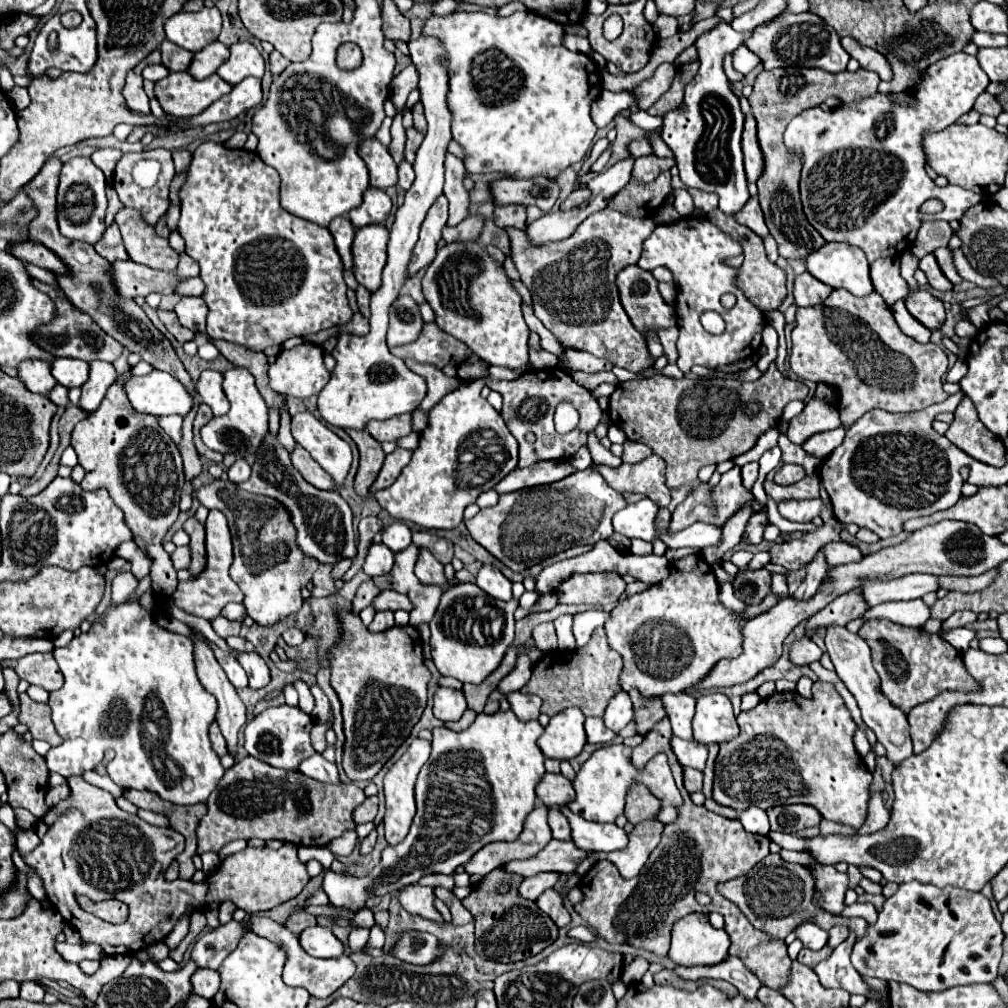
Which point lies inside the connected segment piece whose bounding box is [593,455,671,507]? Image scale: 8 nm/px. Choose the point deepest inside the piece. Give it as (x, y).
(648, 477)

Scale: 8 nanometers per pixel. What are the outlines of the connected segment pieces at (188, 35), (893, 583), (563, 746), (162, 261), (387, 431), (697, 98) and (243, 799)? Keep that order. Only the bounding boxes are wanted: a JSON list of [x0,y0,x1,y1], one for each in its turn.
[[165,7,221,53],[859,573,937,605],[537,707,587,761],[115,209,179,271],[367,413,413,441],[663,21,751,215],[197,759,365,853]]

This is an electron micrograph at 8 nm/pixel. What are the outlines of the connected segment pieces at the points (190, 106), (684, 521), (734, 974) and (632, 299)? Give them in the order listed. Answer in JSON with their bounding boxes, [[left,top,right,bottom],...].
[[155,71,231,117],[671,465,759,531],[671,957,761,999],[617,267,677,337]]

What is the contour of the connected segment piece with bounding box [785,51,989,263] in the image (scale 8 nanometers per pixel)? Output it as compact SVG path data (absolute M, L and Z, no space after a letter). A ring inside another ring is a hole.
M953 53L929 67L929 77L915 87L917 105L901 107L889 101L887 95L873 95L867 99L859 99L849 103L845 109L805 109L797 117L791 119L785 131L785 147L787 151L801 157L801 201L803 211L809 223L827 239L827 241L845 241L863 249L869 263L881 257L899 257L909 245L915 241L921 223L935 221L943 217L959 219L971 205L983 201L983 195L963 189L963 187L937 187L933 179L925 173L925 151L923 151L923 135L927 131L941 131L955 123L957 117L973 109L973 103L979 93L983 93L989 85L989 77L979 67L975 55ZM927 199L939 199L945 209L935 215L921 213L921 205Z

